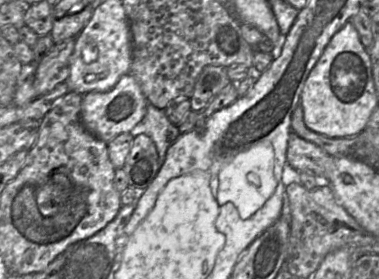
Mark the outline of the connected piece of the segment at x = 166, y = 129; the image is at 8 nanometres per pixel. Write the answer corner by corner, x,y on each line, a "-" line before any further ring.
148,103
146,113
131,131
132,136
144,133
148,135
154,142
160,167
163,165
168,148
179,137
179,128
172,124
164,110
158,109

